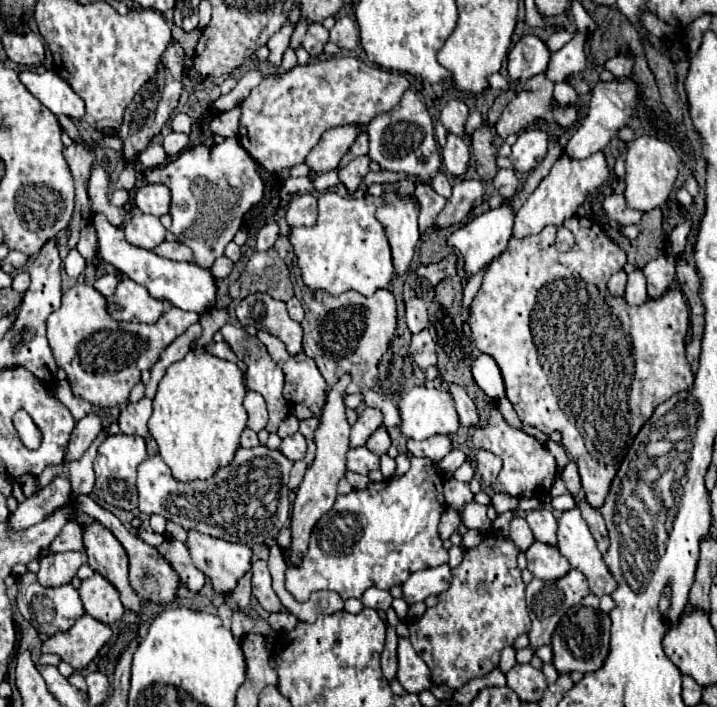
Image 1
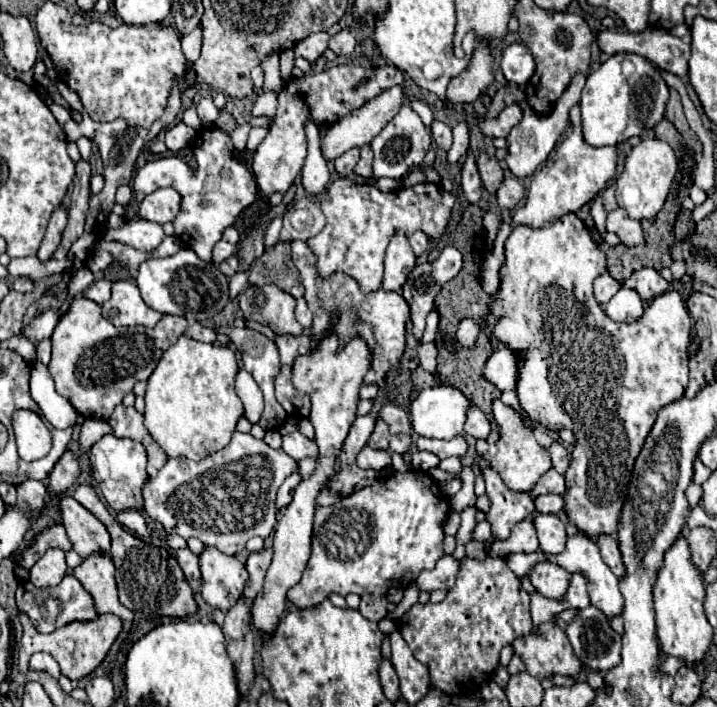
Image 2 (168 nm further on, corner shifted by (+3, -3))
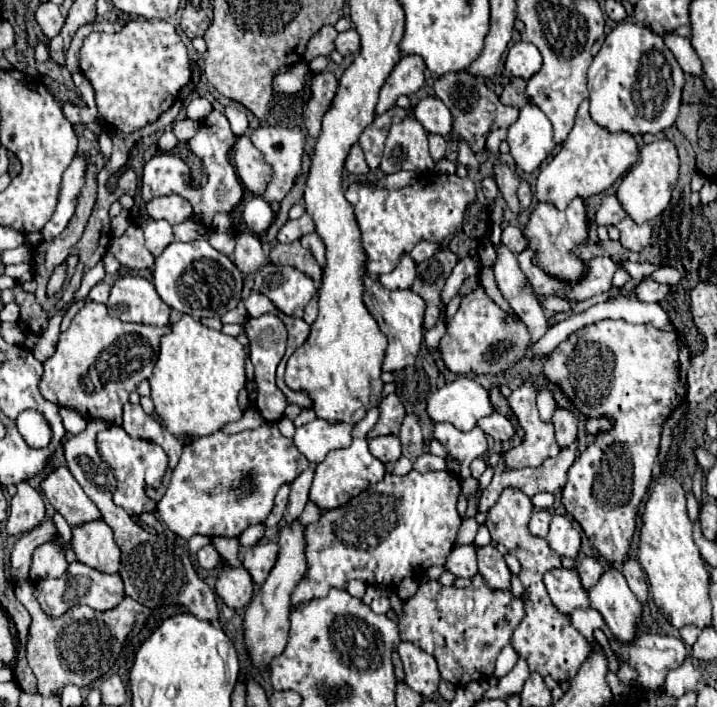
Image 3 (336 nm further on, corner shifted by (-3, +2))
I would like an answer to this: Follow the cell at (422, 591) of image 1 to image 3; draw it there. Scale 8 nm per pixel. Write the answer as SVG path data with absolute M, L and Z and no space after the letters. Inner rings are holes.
M459 545L447 555L445 571L453 573L455 577L469 579L477 573L477 561L475 561L475 547L473 545Z

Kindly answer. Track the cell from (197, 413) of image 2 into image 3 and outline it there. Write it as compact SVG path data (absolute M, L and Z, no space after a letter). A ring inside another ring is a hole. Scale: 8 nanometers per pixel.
M191 315L171 323L171 333L161 337L161 351L155 363L151 399L161 425L179 441L207 437L221 431L227 423L241 419L237 395L245 387L245 349L221 331L201 325Z

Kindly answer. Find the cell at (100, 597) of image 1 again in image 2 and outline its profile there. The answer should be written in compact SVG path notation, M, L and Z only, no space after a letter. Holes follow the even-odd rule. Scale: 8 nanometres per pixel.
M103 552L89 554L73 574L81 580L85 590L93 596L95 608L99 614L115 614L121 620L133 620L133 612L127 610L117 600L117 586L115 586L115 566L113 560Z

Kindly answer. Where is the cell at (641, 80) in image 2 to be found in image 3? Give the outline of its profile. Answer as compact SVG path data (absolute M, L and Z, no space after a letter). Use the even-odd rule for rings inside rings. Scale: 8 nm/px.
M621 23L619 27L615 27L607 35L597 57L593 59L587 77L589 77L587 89L589 89L589 101L591 101L591 117L595 123L599 123L599 127L611 133L627 131L631 135L637 135L637 133L657 135L667 127L671 127L677 119L679 105L681 105L681 89L685 83L683 71L677 65L671 51L663 45L663 39L647 27L641 27L635 23Z

